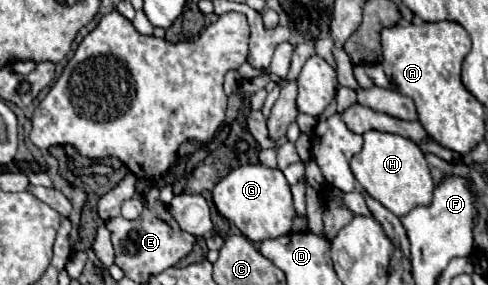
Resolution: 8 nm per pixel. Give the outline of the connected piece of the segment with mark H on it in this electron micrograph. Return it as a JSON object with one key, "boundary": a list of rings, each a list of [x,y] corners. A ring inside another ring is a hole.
{"boundary":[[[367,131],[363,141],[363,151],[351,159],[350,168],[355,179],[373,199],[377,199],[397,217],[403,217],[417,205],[429,203],[433,199],[433,177],[417,143],[401,135],[379,131]]]}

